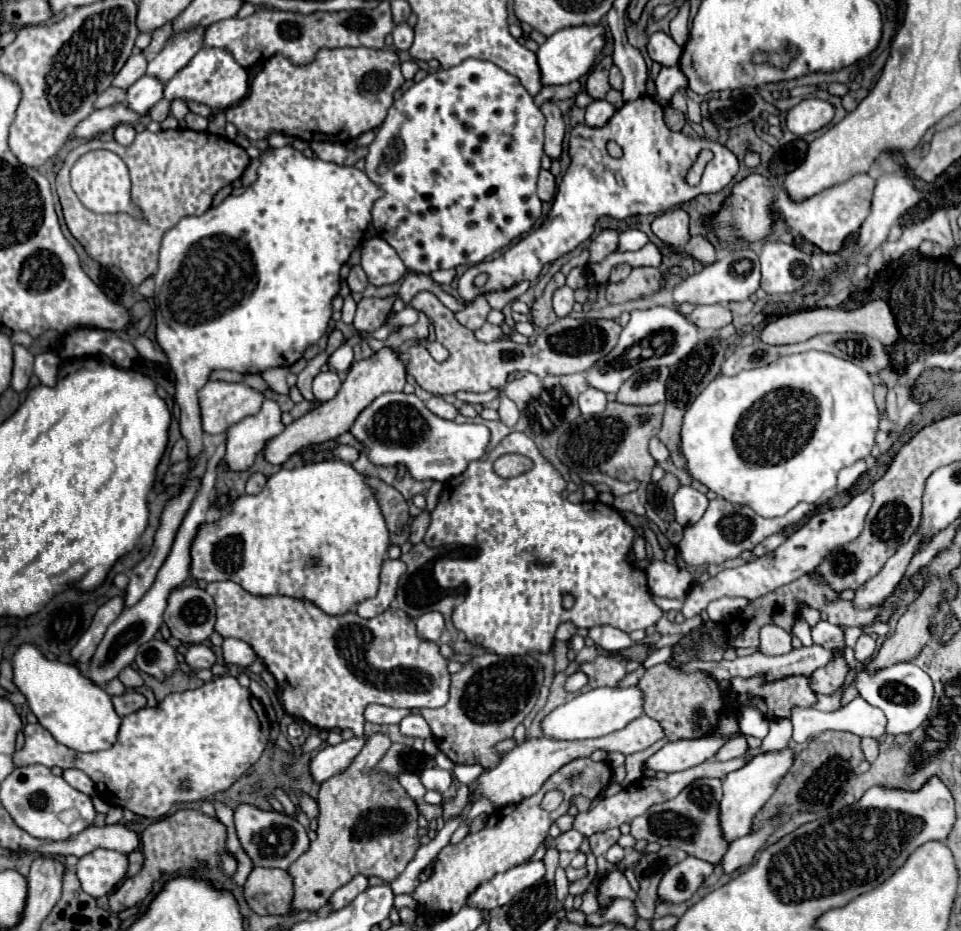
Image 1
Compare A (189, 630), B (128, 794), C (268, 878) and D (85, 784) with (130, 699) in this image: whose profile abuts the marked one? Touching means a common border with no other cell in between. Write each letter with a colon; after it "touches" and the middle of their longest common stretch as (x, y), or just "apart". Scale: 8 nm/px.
A: apart
B: touches (134, 711)
C: apart
D: apart

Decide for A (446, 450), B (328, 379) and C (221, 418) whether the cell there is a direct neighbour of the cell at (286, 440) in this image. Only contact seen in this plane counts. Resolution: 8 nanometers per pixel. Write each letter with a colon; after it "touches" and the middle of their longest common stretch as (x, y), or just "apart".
A: touches (370, 403)
B: touches (335, 395)
C: apart

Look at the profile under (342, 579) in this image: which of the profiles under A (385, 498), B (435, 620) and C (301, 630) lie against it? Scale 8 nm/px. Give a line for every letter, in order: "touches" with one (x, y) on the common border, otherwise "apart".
A: touches (379, 505)
B: apart
C: touches (281, 595)

